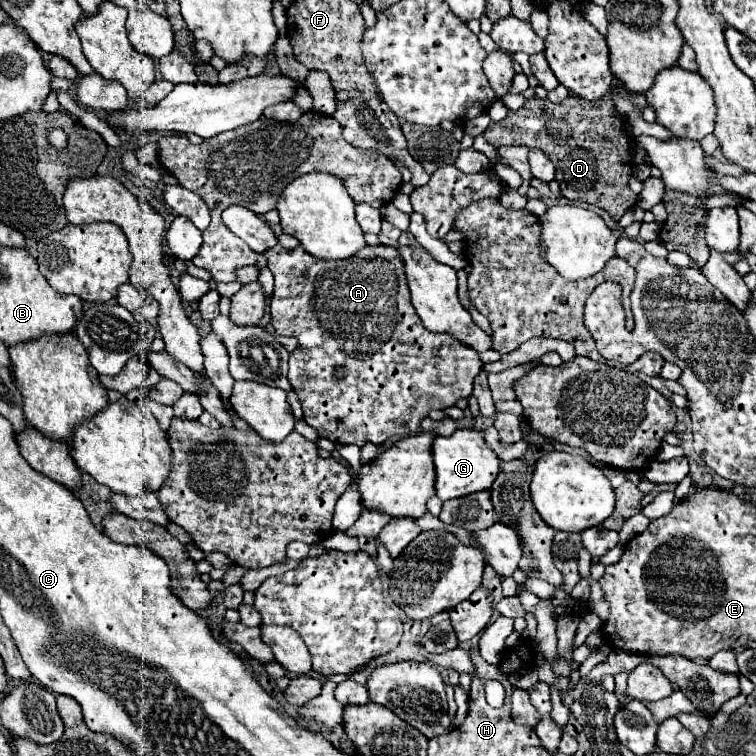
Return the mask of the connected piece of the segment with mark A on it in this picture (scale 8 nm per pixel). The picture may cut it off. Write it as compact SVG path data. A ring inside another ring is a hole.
M275 245L273 249L269 249L265 253L267 257L267 267L275 277L275 291L271 297L271 325L275 327L277 335L283 337L295 337L297 349L289 355L289 383L293 387L293 391L297 393L301 407L303 407L303 419L307 425L311 425L313 429L317 429L317 433L333 443L341 443L341 445L357 445L363 447L365 443L373 443L373 445L383 445L387 439L391 437L407 437L407 435L415 435L419 431L419 423L421 419L425 419L429 415L431 409L447 409L451 405L455 405L457 399L461 397L469 397L473 391L473 379L475 375L479 375L481 371L481 361L477 351L461 345L459 341L455 341L451 335L441 335L441 333L431 333L423 327L423 323L419 321L419 315L415 313L413 305L411 305L411 297L409 297L409 287L407 287L407 279L403 273L403 259L399 257L399 251L395 247L387 247L387 245L367 245L365 249L361 249L359 253L343 259L343 261L319 261L317 257L311 257L301 245L295 249L285 249L281 245ZM337 367L345 367L347 375L337 379L335 369Z

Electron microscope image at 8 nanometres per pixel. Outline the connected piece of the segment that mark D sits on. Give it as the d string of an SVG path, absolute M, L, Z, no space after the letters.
M531 97L521 109L509 111L503 121L491 121L483 135L493 147L525 145L529 149L541 149L555 165L555 181L559 183L561 195L569 201L583 201L593 207L605 209L615 221L619 221L627 209L637 205L637 195L633 195L633 191L629 189L629 175L633 167L631 137L627 137L627 131L615 115L613 101L609 97L603 97L595 103L581 97L567 97L563 103L557 105L549 99L541 101L537 97Z

